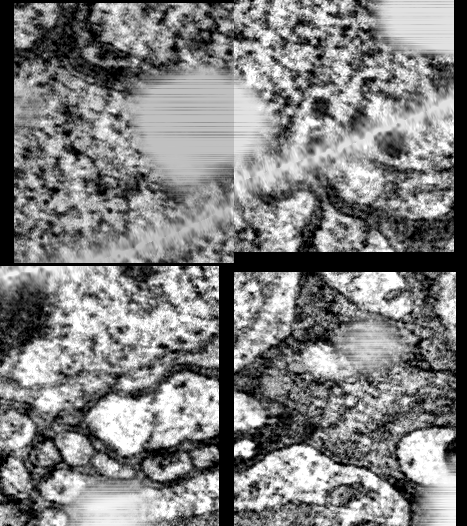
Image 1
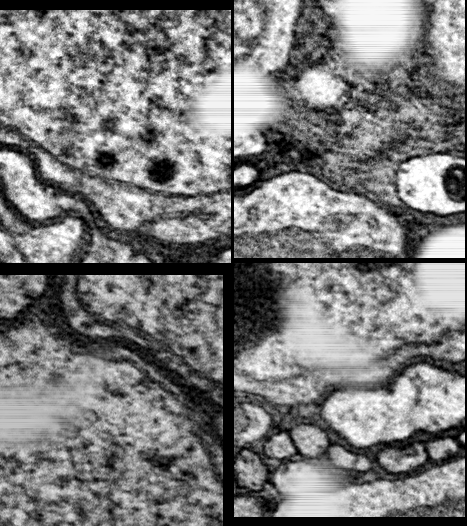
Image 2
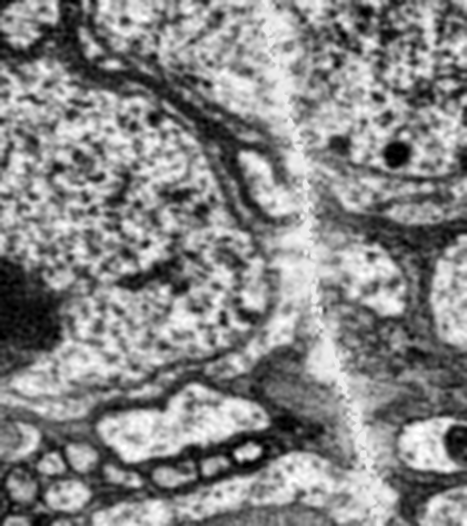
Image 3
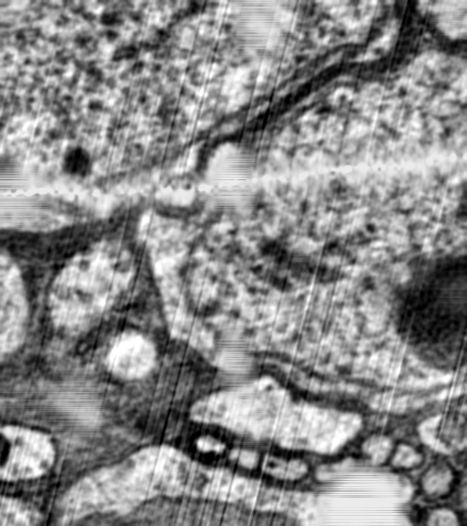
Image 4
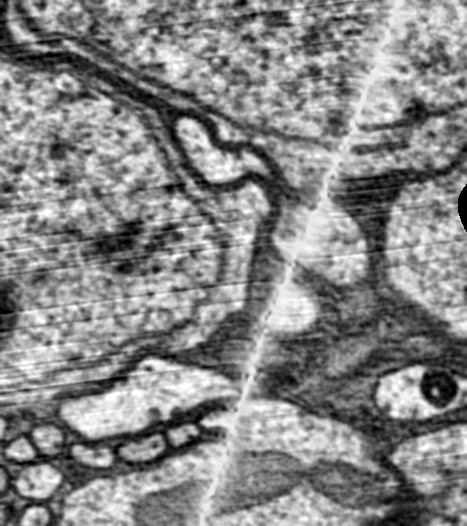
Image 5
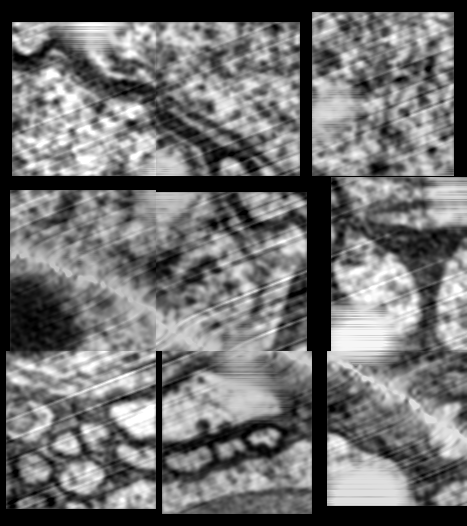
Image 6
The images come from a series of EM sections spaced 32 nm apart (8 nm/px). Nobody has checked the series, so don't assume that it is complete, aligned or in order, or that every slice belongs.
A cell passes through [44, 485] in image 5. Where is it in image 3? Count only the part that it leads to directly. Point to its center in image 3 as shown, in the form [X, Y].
[64, 496]

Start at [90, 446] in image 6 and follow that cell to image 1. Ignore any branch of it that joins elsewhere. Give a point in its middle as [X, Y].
[76, 449]

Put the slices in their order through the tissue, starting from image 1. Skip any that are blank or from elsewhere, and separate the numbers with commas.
1, 2, 3, 4, 5, 6

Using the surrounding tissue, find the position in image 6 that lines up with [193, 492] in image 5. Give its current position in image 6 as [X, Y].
[231, 506]

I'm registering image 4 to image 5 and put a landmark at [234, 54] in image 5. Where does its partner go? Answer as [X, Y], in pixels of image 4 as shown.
[172, 83]

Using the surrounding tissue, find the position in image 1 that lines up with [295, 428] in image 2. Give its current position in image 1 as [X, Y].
[60, 436]

